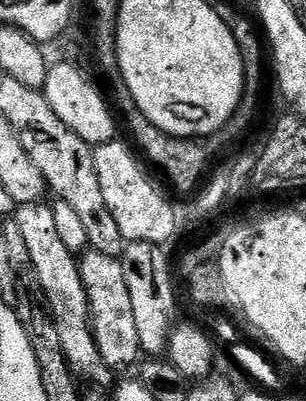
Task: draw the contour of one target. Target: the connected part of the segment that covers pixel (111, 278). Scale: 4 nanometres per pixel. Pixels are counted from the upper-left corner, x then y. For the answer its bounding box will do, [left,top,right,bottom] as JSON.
[79,248,142,375]

